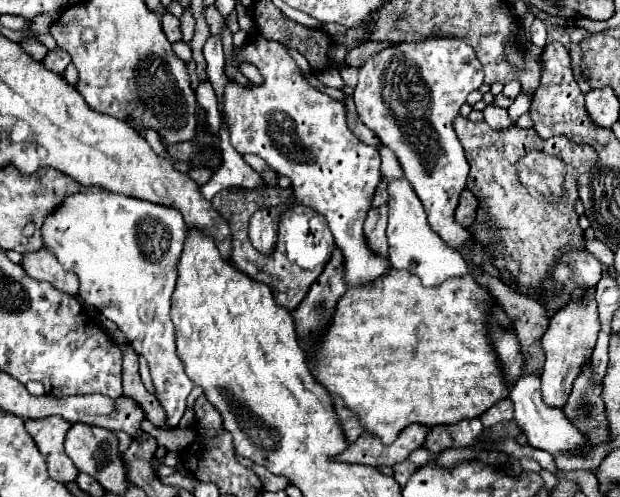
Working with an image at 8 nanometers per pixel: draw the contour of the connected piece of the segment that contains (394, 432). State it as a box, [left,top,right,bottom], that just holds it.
[308,268,514,444]

